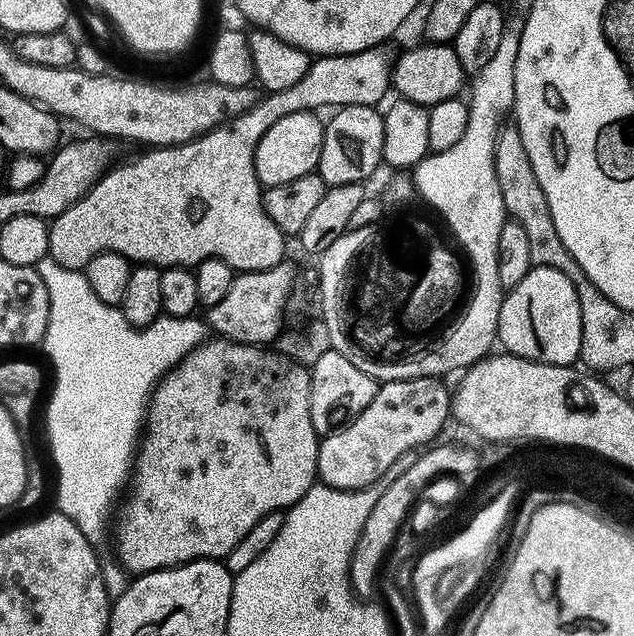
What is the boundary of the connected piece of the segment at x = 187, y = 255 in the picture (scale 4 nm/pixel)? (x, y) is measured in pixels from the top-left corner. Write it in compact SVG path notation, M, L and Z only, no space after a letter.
M384 45L372 46L366 50L359 52L351 52L350 54L323 54L314 57L309 63L309 71L301 80L282 91L266 93L250 110L245 114L240 114L237 118L232 118L230 122L225 122L222 126L216 126L212 132L205 134L201 138L191 140L187 144L179 144L178 146L163 146L160 148L149 148L138 156L134 162L122 161L120 164L114 165L109 173L105 174L98 180L83 197L75 204L71 204L67 208L67 212L60 214L58 218L52 219L49 228L49 252L48 257L53 259L55 264L59 264L68 270L84 271L87 265L96 254L103 252L117 252L119 256L129 259L134 264L144 264L147 266L160 266L168 268L171 266L183 266L186 268L196 268L200 262L208 258L221 258L227 264L231 264L234 272L244 272L246 270L266 270L267 268L275 268L275 264L286 261L285 242L287 236L279 228L275 228L275 220L271 220L271 216L267 216L267 212L263 208L263 200L261 199L263 187L260 180L257 179L255 172L255 160L253 159L253 149L259 144L259 140L263 140L263 132L267 132L267 128L271 128L271 124L275 124L275 120L279 120L288 114L294 114L300 110L308 110L310 112L322 112L328 106L332 108L340 108L343 106L358 105L359 100L365 100L369 94L369 90L373 90L377 86L377 66L392 67L395 58L391 53L385 51Z

